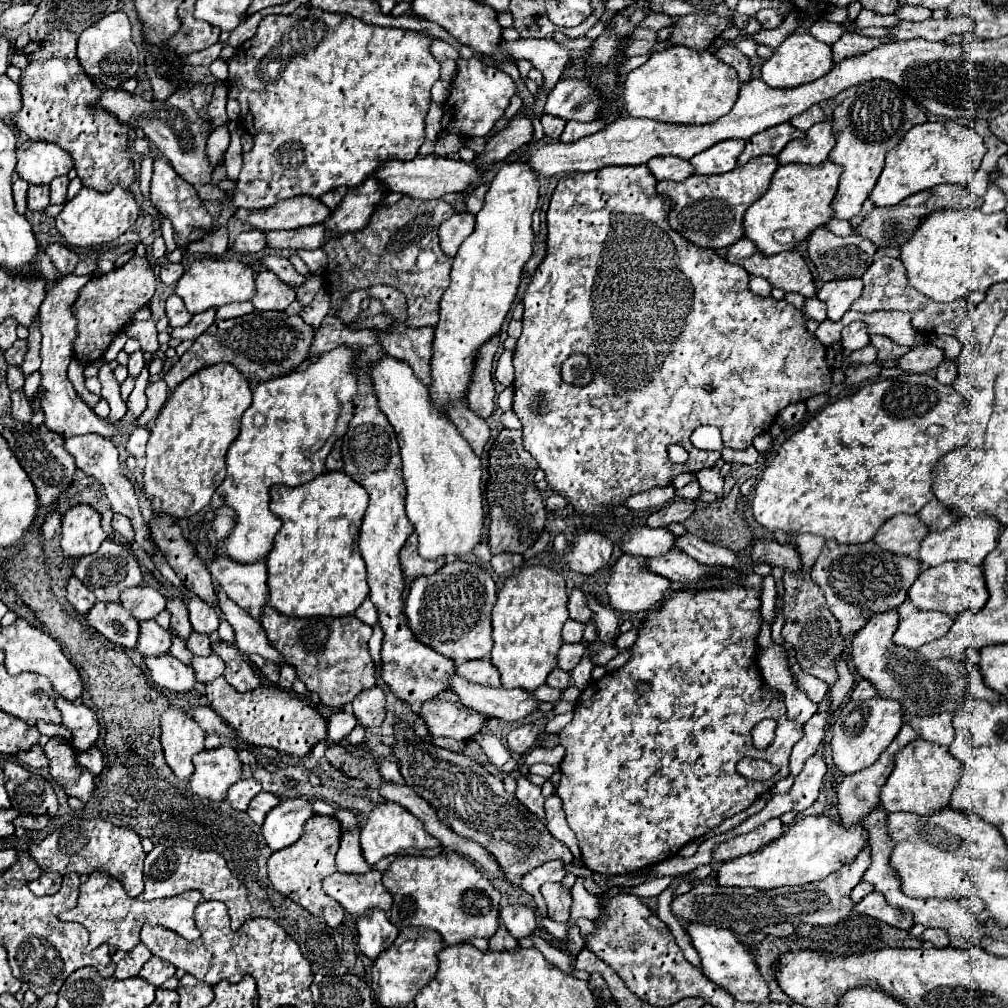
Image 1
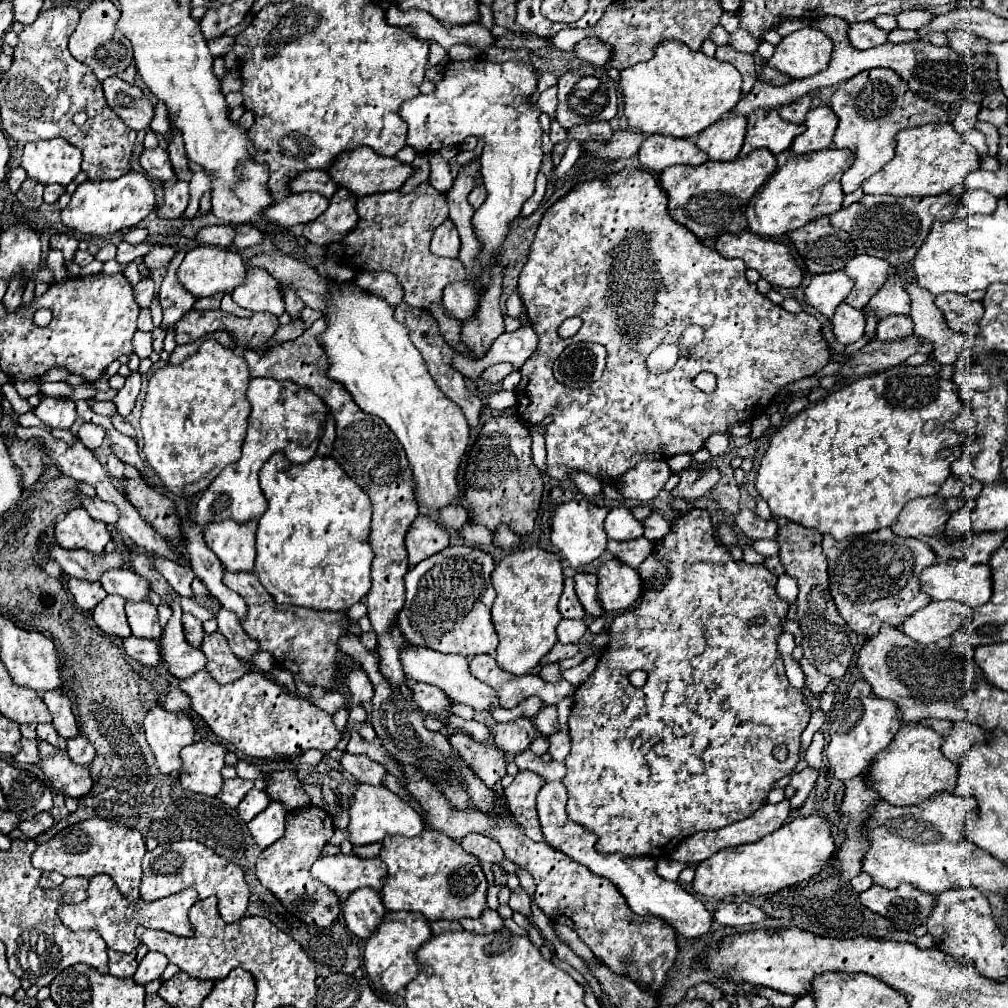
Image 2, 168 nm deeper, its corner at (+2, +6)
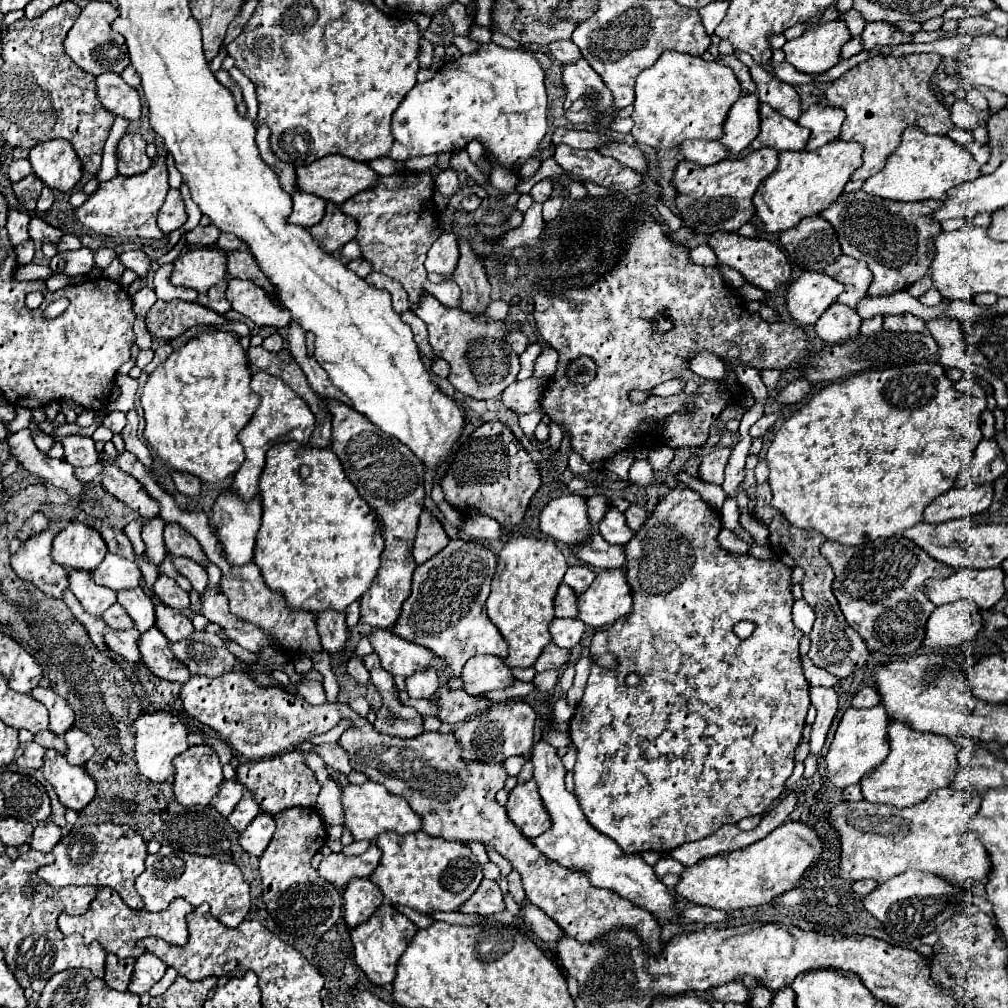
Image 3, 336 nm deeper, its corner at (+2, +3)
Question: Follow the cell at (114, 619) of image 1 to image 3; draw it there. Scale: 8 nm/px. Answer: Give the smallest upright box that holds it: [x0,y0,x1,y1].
[102,603,134,629]

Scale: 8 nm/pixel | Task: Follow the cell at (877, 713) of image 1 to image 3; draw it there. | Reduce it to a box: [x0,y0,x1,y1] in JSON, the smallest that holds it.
[826,705,888,787]

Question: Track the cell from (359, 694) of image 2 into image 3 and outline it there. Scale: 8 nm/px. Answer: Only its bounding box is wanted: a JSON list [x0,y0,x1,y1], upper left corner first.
[346,657,370,685]

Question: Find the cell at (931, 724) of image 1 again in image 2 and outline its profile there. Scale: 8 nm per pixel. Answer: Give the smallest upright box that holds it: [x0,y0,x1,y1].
[944,722,992,766]

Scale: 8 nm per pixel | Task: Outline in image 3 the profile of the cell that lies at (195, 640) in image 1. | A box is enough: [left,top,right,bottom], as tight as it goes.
[146,591,194,641]

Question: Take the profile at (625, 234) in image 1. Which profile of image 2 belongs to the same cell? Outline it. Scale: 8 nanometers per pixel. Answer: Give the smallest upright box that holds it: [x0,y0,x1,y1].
[516,168,830,482]

